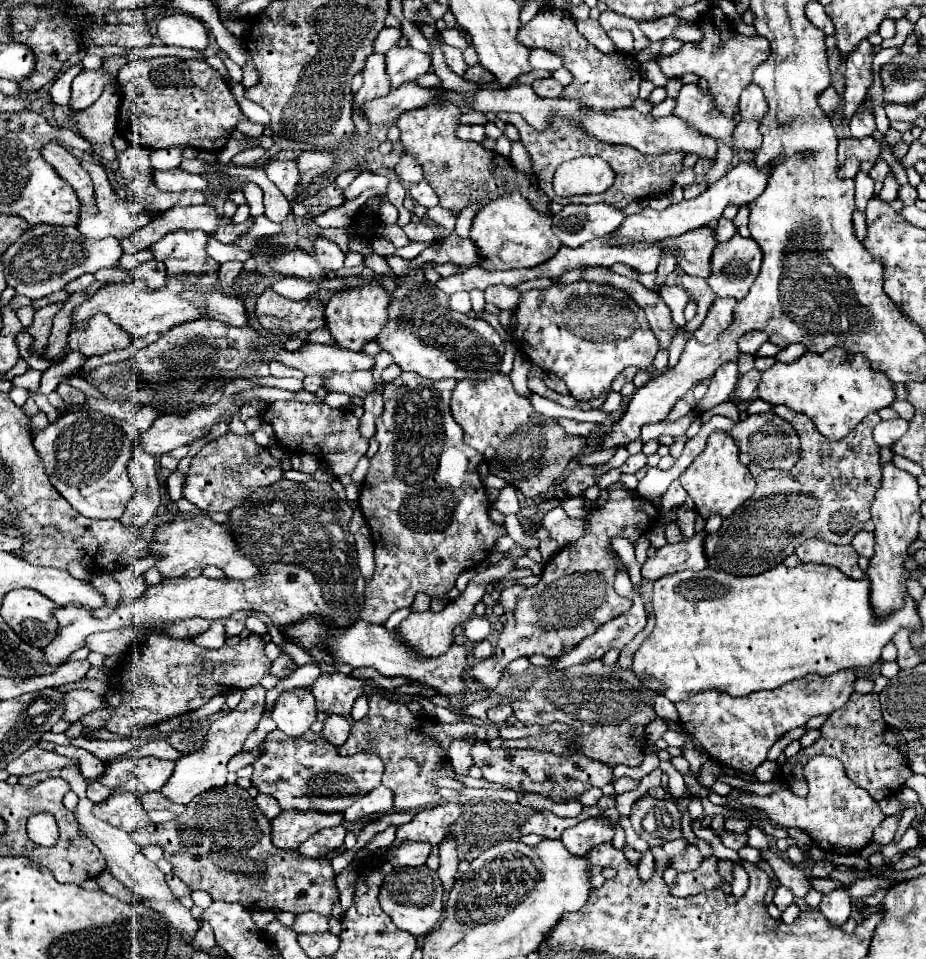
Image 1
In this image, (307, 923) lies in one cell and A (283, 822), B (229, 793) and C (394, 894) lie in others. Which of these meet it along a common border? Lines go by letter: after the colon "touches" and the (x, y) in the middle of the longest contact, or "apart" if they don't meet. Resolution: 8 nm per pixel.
A: apart
B: touches (312, 911)
C: apart

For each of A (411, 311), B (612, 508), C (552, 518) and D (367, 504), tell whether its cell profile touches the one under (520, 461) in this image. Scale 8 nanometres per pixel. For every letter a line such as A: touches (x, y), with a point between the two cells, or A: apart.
A: touches (480, 379)
B: apart
C: apart
D: touches (461, 426)

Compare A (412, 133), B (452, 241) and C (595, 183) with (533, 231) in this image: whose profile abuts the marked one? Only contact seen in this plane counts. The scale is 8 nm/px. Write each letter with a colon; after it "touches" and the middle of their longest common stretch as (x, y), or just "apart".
A: touches (523, 197)
B: touches (476, 249)
C: apart

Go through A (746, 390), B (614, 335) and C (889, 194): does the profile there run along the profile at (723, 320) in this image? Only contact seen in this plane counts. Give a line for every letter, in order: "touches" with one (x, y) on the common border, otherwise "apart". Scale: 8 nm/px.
A: apart
B: apart
C: apart

